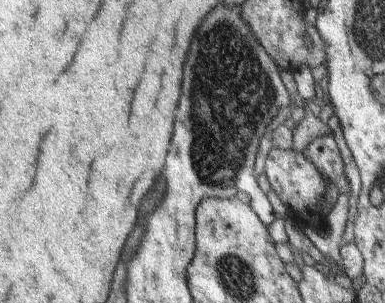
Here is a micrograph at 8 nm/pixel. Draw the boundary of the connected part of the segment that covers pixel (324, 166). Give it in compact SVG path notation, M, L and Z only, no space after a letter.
M331 133L311 139L304 148L304 155L312 162L313 167L324 178L326 186L333 185L341 197L347 197L348 212L341 235L342 242L351 241L353 224L357 215L357 199L361 183L358 169L349 151L341 151L341 141Z

